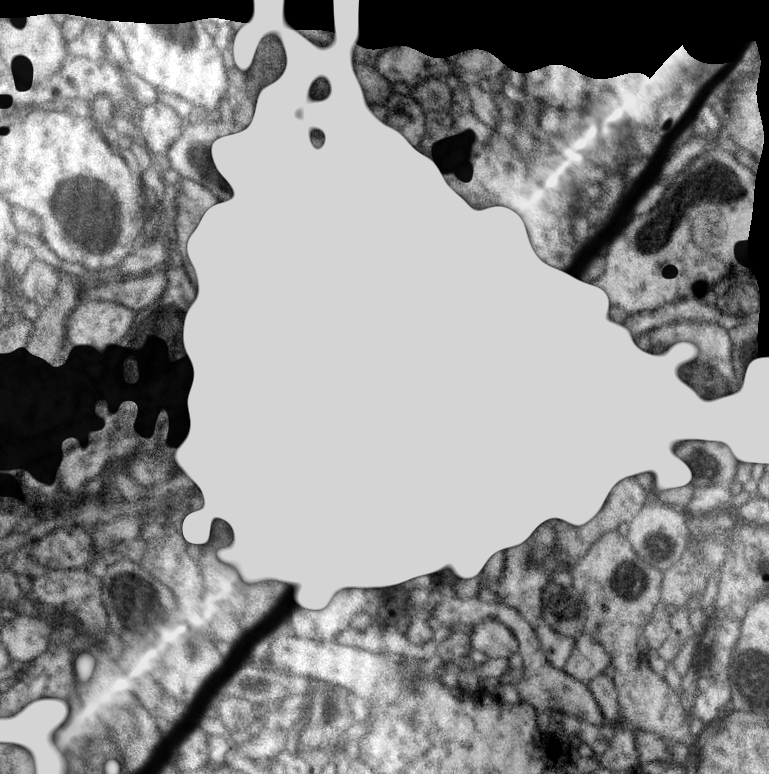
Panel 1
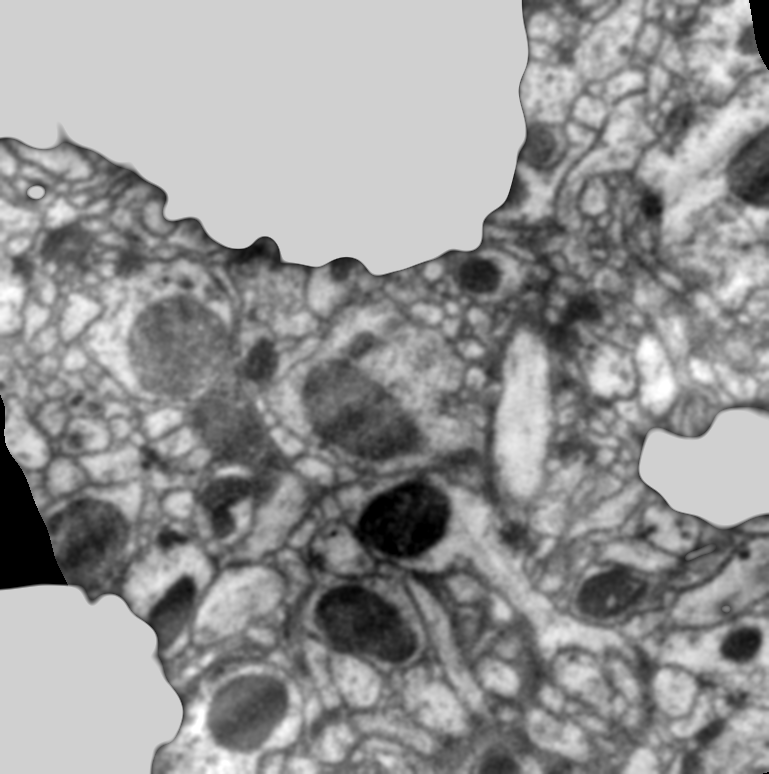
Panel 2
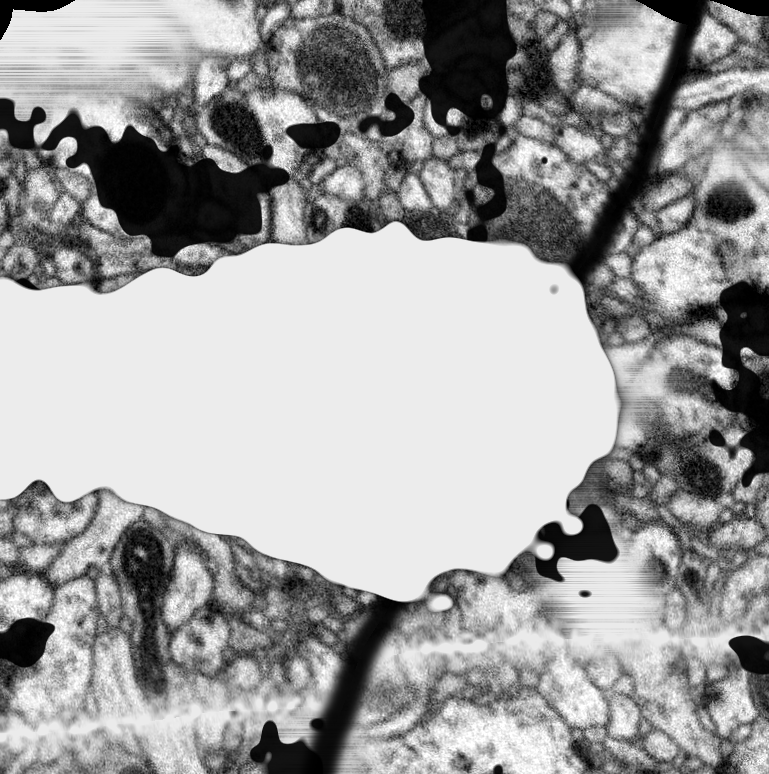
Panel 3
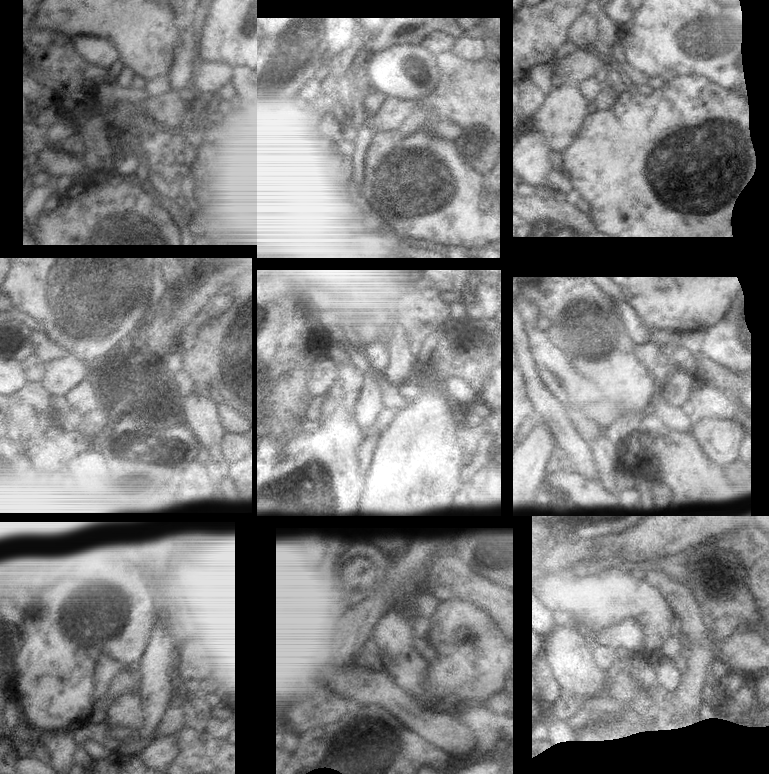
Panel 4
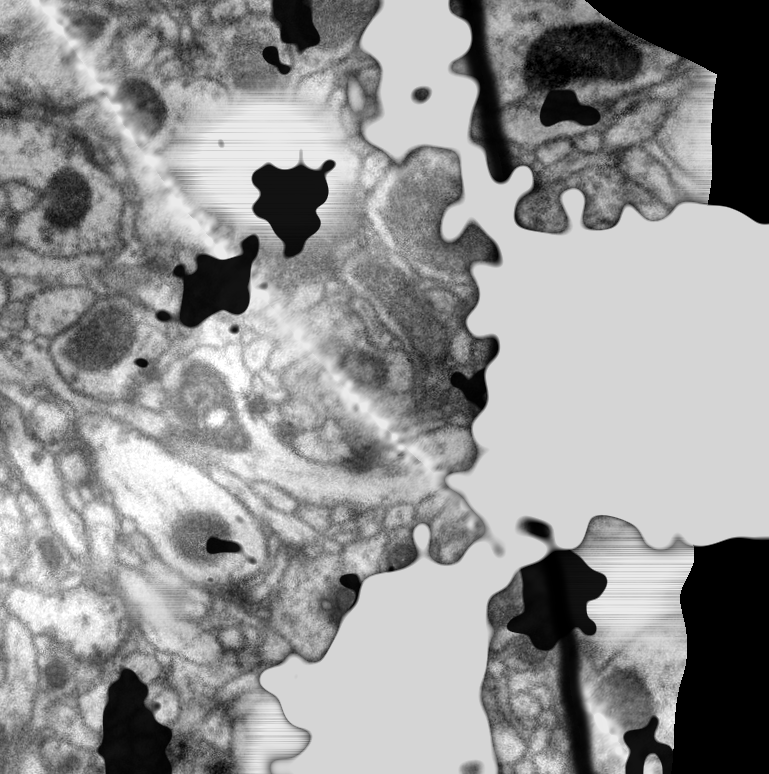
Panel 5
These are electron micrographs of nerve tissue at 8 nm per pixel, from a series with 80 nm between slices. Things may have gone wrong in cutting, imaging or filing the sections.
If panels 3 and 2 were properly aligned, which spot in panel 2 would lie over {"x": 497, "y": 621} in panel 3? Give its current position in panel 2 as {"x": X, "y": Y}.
{"x": 560, "y": 198}

